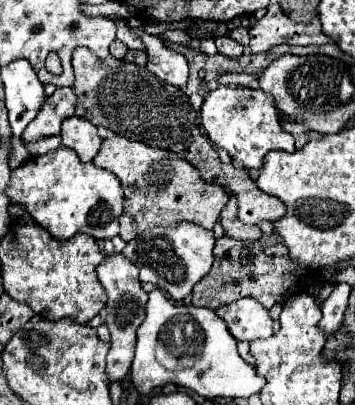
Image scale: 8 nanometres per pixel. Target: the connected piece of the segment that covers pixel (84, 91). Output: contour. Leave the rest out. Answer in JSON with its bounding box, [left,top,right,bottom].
[73,47,283,225]

